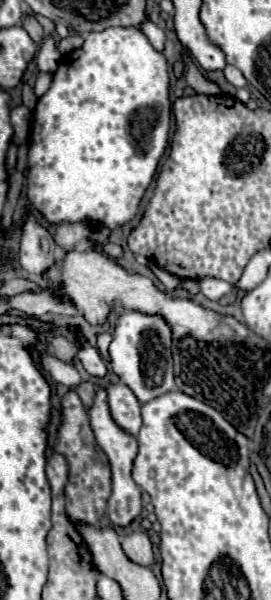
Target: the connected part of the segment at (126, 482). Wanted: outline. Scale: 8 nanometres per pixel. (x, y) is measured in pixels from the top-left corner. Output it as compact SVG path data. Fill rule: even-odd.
M102 386L96 390L96 396L94 396L94 402L88 410L88 416L90 416L90 428L96 436L96 442L106 452L106 456L110 460L110 468L112 468L112 494L110 494L110 500L108 500L108 516L110 516L114 526L126 526L142 510L140 488L132 480L132 462L138 454L138 442L132 434L128 434L126 430L120 430L120 426L116 426L116 422L112 420L110 408L108 408L108 394Z

